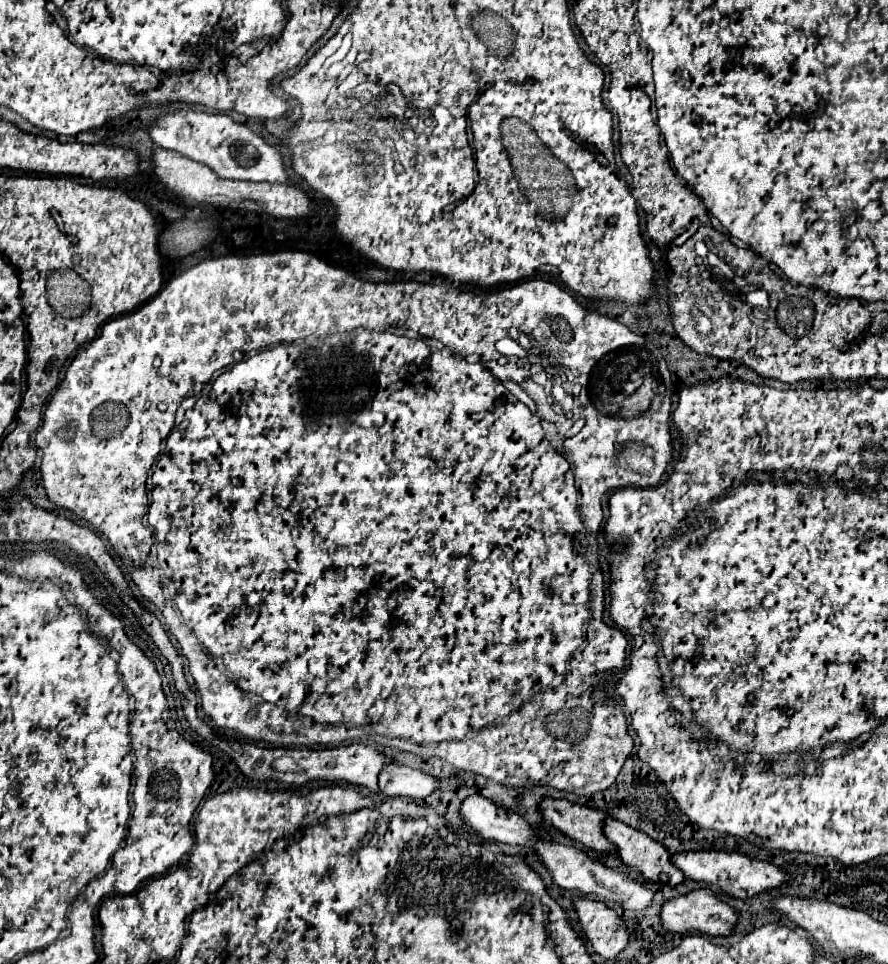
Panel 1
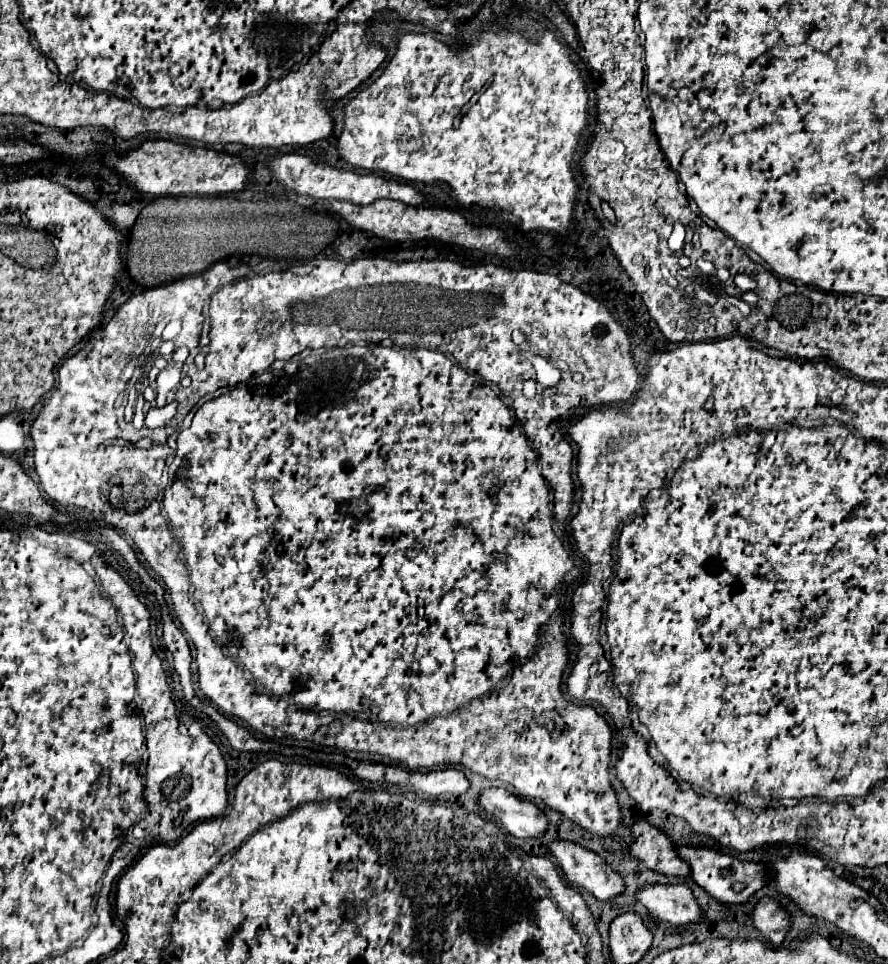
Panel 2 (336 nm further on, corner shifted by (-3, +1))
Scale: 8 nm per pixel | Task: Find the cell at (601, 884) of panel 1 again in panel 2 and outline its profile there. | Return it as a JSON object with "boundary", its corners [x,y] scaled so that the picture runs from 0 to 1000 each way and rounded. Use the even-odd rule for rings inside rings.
{"boundary":[[[729,916],[715,924],[715,935],[720,935],[731,949],[756,960],[783,957],[789,951],[789,943],[778,922],[767,916]]]}

